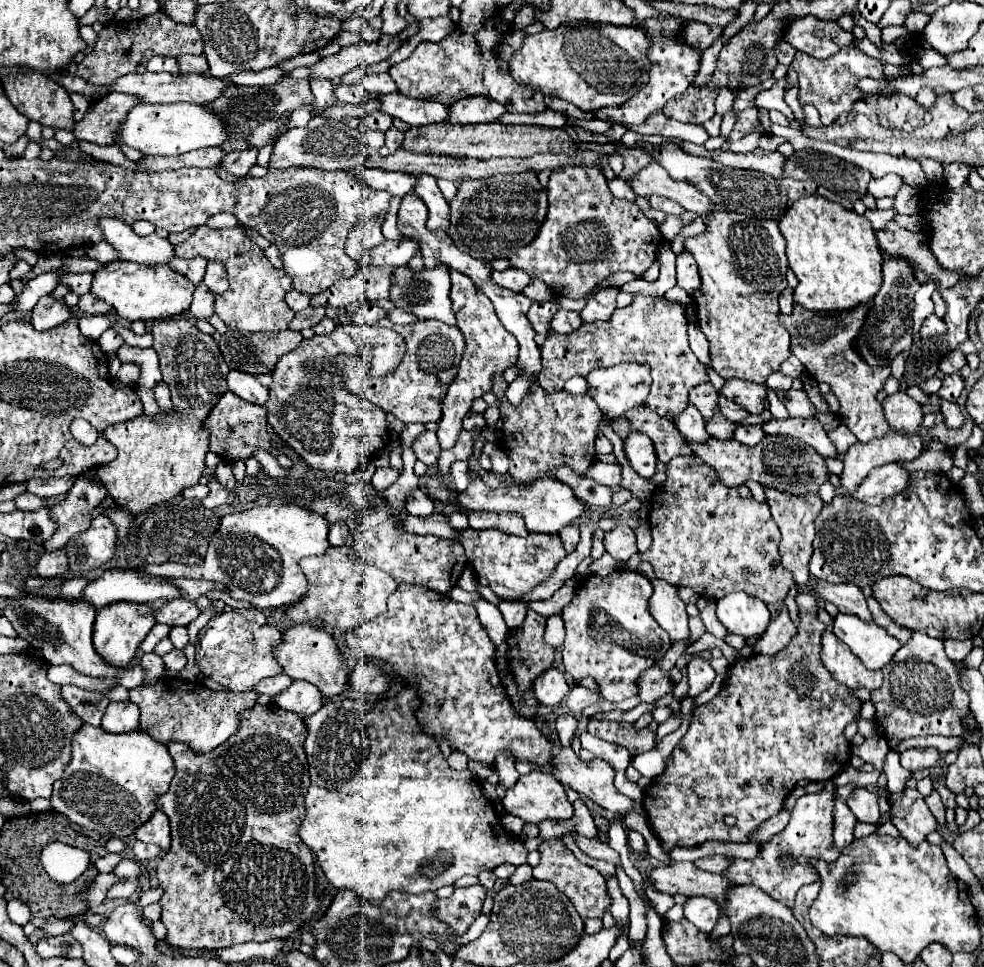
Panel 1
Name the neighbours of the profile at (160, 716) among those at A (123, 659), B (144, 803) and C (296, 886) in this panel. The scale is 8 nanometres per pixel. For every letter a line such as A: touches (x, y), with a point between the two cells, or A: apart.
A: apart
B: touches (152, 737)
C: touches (218, 745)

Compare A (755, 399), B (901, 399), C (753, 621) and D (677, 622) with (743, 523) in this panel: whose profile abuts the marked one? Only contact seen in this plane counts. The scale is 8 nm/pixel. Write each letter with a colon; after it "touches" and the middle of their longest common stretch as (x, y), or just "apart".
A: apart
B: apart
C: touches (743, 592)
D: touches (667, 581)

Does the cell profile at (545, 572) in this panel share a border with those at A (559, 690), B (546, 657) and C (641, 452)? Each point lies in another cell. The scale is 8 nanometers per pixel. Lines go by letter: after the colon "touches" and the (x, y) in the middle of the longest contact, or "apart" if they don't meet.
A: apart
B: apart
C: apart

